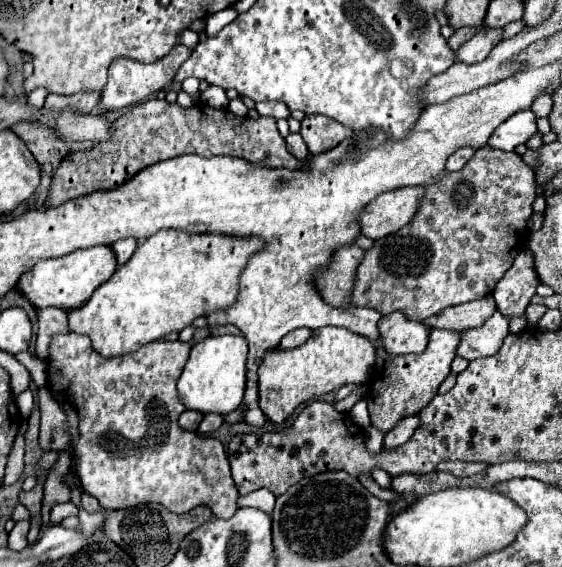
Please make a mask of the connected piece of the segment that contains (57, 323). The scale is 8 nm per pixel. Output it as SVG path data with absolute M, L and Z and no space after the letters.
M39 308L37 310L37 342L35 352L41 360L47 358L47 348L51 336L59 332L69 332L67 328L67 312L61 308Z

